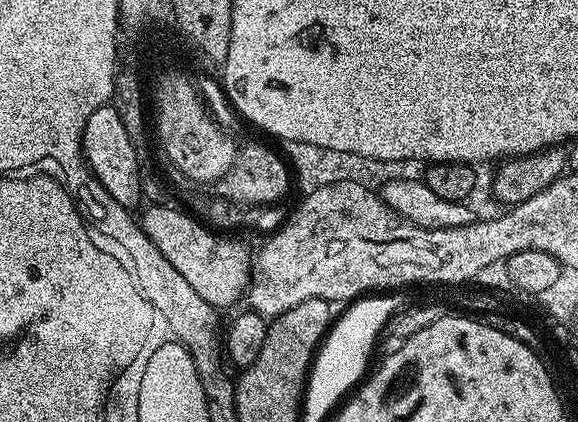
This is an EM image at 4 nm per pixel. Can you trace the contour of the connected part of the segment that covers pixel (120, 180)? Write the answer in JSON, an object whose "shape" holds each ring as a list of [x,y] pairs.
{"shape":[[[106,105],[95,109],[95,113],[87,117],[87,125],[83,129],[81,138],[81,154],[85,156],[89,169],[99,181],[99,185],[103,185],[103,189],[107,189],[107,193],[111,193],[111,197],[115,197],[119,205],[133,209],[136,208],[137,202],[142,202],[140,179],[143,168],[137,160],[139,149],[127,135],[123,117],[114,106]]]}

